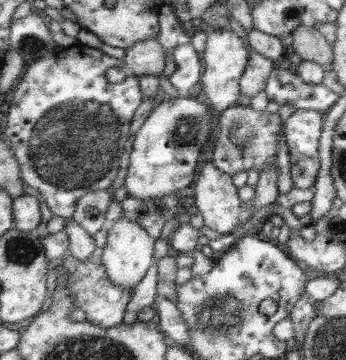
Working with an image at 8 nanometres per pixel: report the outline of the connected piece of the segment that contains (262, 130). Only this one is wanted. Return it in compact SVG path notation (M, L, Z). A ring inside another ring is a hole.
M233 105L219 115L219 126L207 155L214 166L221 172L233 175L242 171L265 171L271 168L279 174L277 152L279 152L279 138L284 135L284 124L279 113L267 110L254 110L251 105Z

